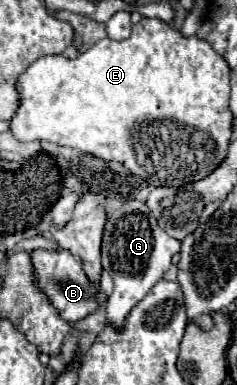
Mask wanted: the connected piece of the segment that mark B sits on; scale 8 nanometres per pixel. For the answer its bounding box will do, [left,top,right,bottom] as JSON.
[32,250,100,322]

